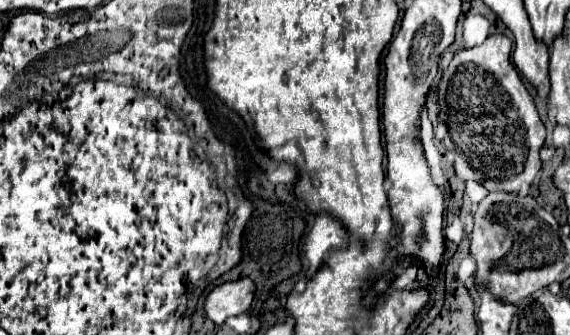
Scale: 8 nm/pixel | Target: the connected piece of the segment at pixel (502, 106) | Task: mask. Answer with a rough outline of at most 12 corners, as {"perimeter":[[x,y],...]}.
{"perimeter":[[503,34],[453,56],[439,108],[455,170],[517,192],[545,126]]}

